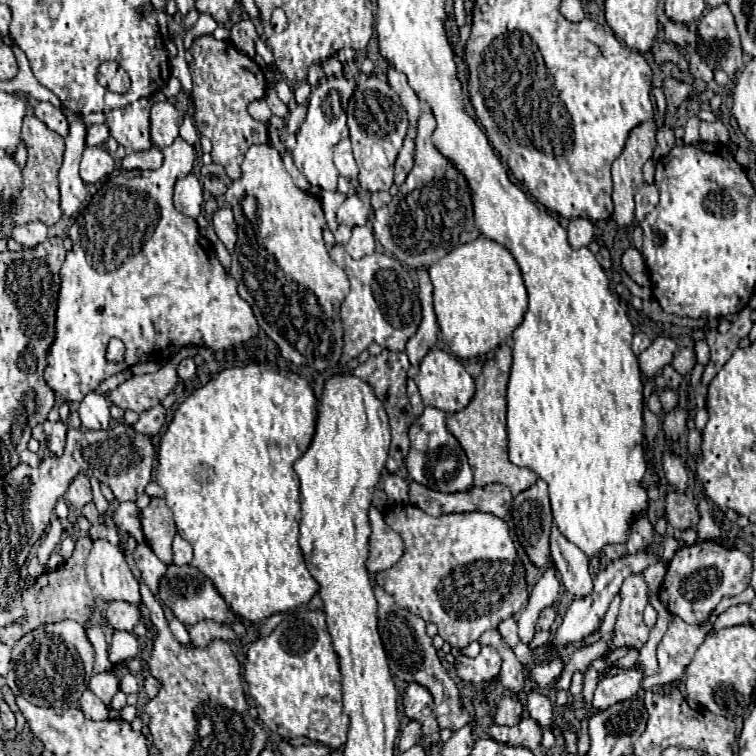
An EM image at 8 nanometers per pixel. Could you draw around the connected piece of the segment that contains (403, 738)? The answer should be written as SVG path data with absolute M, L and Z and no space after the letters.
M412 720L404 732L400 734L400 742L398 742L398 748L404 752L408 748L412 748L414 744L418 744L422 740L422 728L420 728L420 722L418 720Z

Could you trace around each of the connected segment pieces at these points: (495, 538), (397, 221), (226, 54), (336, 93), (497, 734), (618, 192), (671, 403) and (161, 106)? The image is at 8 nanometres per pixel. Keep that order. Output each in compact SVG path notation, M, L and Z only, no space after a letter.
M398 504L386 510L384 520L402 536L404 554L392 568L374 574L376 586L392 594L400 608L434 622L450 646L468 646L528 602L526 568L502 518L486 512L434 518L412 504Z
M422 112L418 120L414 168L392 202L374 212L374 238L388 254L412 270L428 270L436 260L444 258L446 252L480 236L474 226L470 188L456 168L434 148L430 140L434 128L436 120L432 112Z
M212 34L200 36L190 48L194 62L190 64L194 80L194 124L200 134L212 142L212 160L224 166L232 180L242 176L240 164L246 150L252 144L262 144L270 140L270 130L266 122L258 122L248 114L248 104L264 98L268 82L262 68L248 58L244 52L236 50L230 40L216 40Z
M328 78L322 84L318 84L310 94L306 120L302 122L302 126L296 134L298 144L292 152L292 160L294 160L296 168L308 178L308 182L314 186L320 186L322 190L336 190L336 182L338 182L340 174L332 162L332 154L334 154L334 146L340 140L348 138L346 110L342 108L342 102L350 100L354 90L356 90L356 82L346 80L346 78Z
M524 718L516 726L490 726L488 734L496 742L504 742L504 744L512 744L512 746L524 746L530 750L536 750L538 744L542 742L542 728L532 718Z
M648 120L648 122L642 122L640 126L636 126L632 132L630 132L630 138L626 142L626 148L624 152L614 160L612 164L612 201L614 205L614 212L612 218L618 222L618 226L622 228L630 228L632 222L634 222L634 194L636 190L644 184L642 180L642 166L646 160L652 158L652 152L654 152L656 146L656 132L658 127L655 120Z
M666 388L666 390L660 392L660 402L662 402L664 412L670 412L670 410L674 410L678 406L678 396L670 388Z
M156 102L152 106L150 132L152 132L152 142L158 148L166 148L174 142L174 138L178 136L178 126L180 126L180 116L170 102Z

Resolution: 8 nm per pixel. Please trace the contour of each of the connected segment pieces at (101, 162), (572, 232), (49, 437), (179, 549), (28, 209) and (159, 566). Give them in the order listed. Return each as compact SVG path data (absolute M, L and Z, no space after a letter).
M88 146L84 150L84 154L82 154L80 178L86 184L96 184L98 180L102 180L108 174L112 174L114 168L116 168L116 162L108 154L106 148L102 148L102 146Z
M572 218L568 224L568 242L572 248L584 248L594 238L594 224L586 218Z
M44 422L42 424L44 434L46 434L46 446L50 452L56 456L62 456L64 452L64 442L66 442L66 424L64 422Z
M178 534L174 536L172 550L174 550L174 564L176 566L182 566L182 564L190 564L192 562L192 546L184 538L180 538Z
M34 114L24 116L24 130L22 130L22 140L28 150L28 162L26 168L22 170L22 194L16 200L14 208L14 224L26 224L40 220L48 226L54 226L62 218L62 208L60 208L60 190L58 190L58 170L62 164L62 152L64 152L64 138L56 132L52 132L42 120L38 120Z
M146 544L136 546L134 562L136 562L136 568L142 572L144 584L148 584L152 594L156 594L158 592L158 582L166 572L166 564L162 564Z

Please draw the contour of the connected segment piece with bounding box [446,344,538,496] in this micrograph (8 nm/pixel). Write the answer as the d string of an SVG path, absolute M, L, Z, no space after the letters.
M500 346L492 360L488 360L482 368L482 374L476 378L476 394L470 400L470 404L458 412L450 414L446 418L448 430L458 438L462 444L470 466L474 470L474 486L482 488L486 484L504 484L510 488L510 492L516 496L518 492L530 488L538 476L530 468L514 466L508 460L508 448L506 448L506 386L510 378L510 366L512 366L512 348Z

